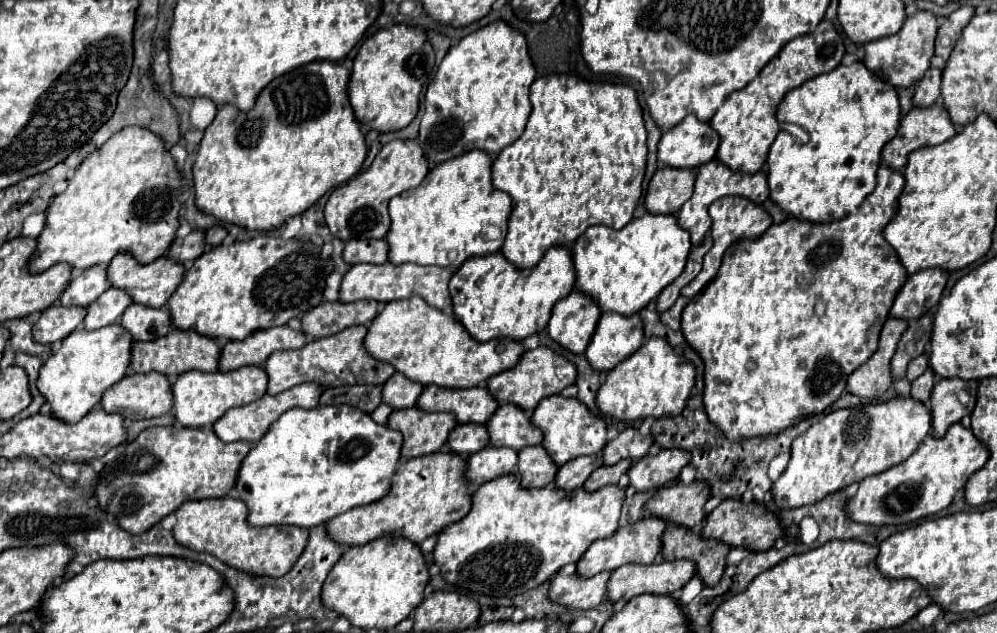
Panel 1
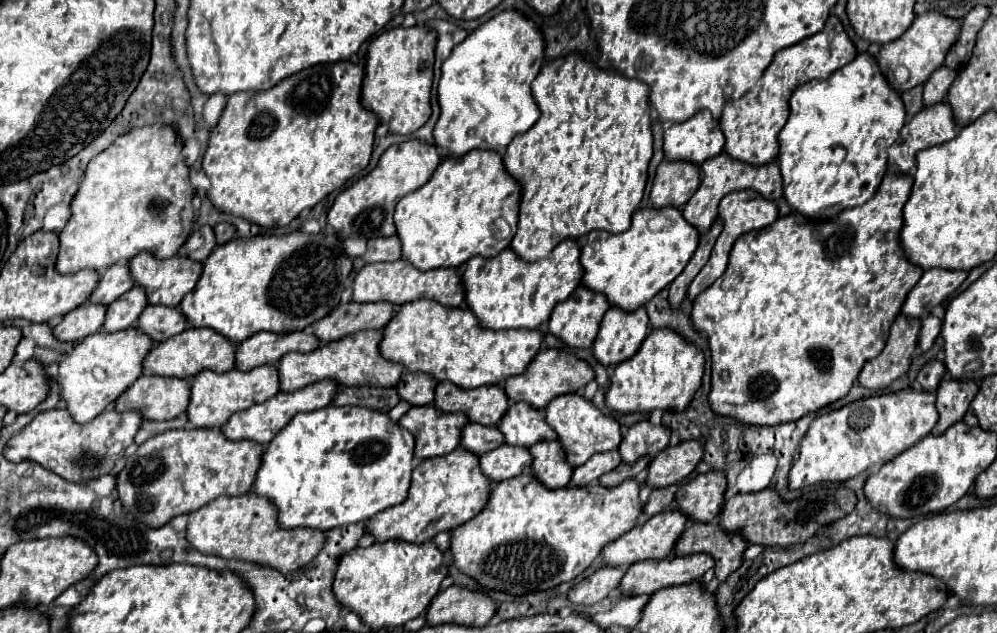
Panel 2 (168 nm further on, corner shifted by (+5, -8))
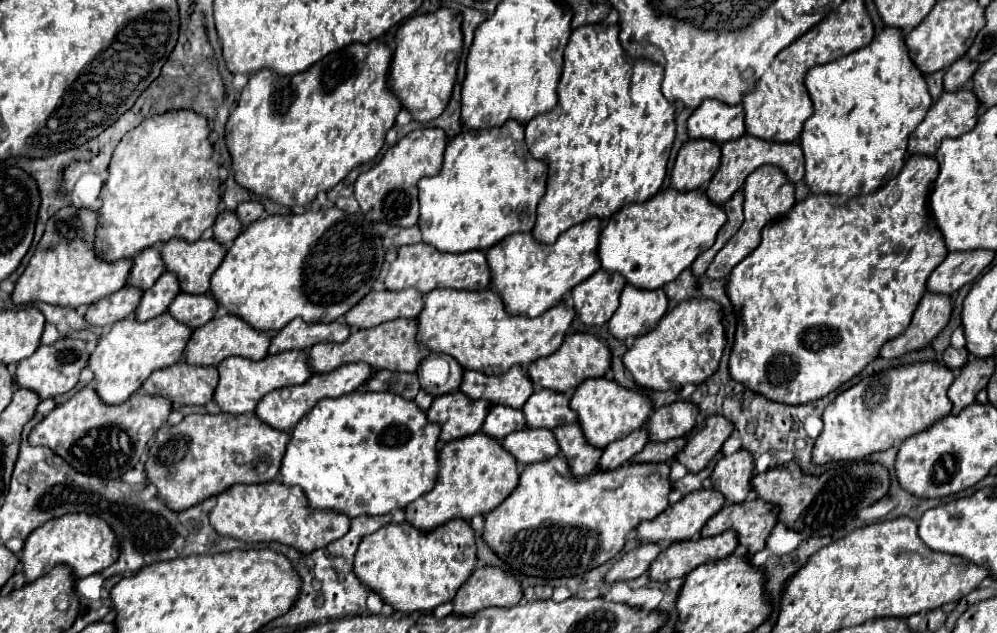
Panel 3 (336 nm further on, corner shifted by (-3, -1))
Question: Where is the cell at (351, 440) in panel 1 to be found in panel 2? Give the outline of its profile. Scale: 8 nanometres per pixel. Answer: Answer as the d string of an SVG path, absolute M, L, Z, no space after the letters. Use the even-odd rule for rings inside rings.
M328 405L324 409L318 411L308 411L308 413L298 413L292 417L292 421L266 445L264 453L262 453L262 461L260 461L260 469L256 473L256 481L252 485L252 493L266 497L268 501L272 501L278 509L278 525L282 529L294 529L294 527L308 527L308 529L318 529L318 531L328 531L340 525L348 525L348 523L362 523L366 519L370 519L372 515L398 505L406 499L408 495L408 487L410 487L410 473L412 473L412 449L414 449L414 437L402 429L398 423L390 421L386 413L374 411L374 409L366 409L366 407L334 407Z

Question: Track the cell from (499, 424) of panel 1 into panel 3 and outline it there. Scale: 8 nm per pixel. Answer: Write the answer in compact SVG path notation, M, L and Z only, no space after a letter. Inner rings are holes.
M554 390L534 392L522 408L528 428L556 428L562 424L576 422L578 416L570 408L570 396Z

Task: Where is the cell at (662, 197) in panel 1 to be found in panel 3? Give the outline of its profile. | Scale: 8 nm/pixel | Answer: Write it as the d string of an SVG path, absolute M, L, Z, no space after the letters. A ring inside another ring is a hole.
M688 140L678 150L678 156L676 156L676 162L674 162L674 168L672 168L672 186L676 190L696 190L704 182L712 180L718 166L720 166L720 146L716 142Z

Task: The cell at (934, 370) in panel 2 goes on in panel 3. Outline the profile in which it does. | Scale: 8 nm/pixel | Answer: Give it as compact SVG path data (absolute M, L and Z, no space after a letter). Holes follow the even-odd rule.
M948 346L946 352L942 354L942 362L944 362L948 368L958 370L960 366L964 366L964 362L968 362L968 350L966 350L966 348L956 350L956 348Z

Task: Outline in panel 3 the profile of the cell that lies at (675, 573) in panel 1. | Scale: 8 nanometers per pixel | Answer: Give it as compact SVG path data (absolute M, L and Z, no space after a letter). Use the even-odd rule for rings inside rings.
M726 530L724 534L698 538L698 540L682 540L666 550L650 566L650 580L668 582L672 578L684 578L696 566L728 558L738 546L738 534L734 530Z

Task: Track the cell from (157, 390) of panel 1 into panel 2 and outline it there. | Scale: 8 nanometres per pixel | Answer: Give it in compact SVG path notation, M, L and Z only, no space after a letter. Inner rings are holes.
M140 375L114 403L116 411L138 411L148 421L168 421L188 407L188 381Z

